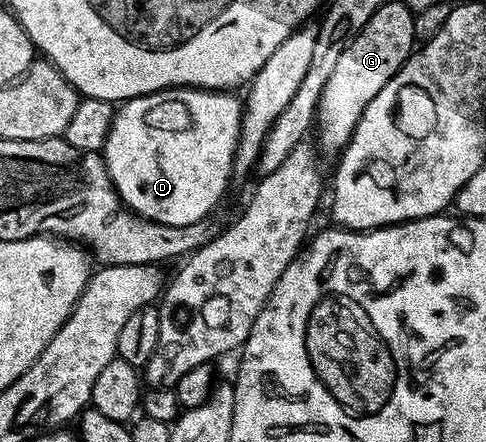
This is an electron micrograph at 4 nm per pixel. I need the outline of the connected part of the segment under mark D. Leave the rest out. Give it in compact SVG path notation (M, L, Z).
M168 87L166 91L156 91L150 95L140 95L134 99L126 99L116 108L111 133L105 142L103 158L105 168L109 171L109 176L113 182L113 188L117 190L117 196L122 204L128 207L134 215L142 219L150 219L152 223L162 223L168 227L192 228L195 221L205 218L214 210L213 207L225 195L225 190L229 187L229 179L234 178L233 158L235 149L239 141L239 129L241 128L241 108L243 106L240 98L236 99L236 94L228 91L200 91L198 87Z

